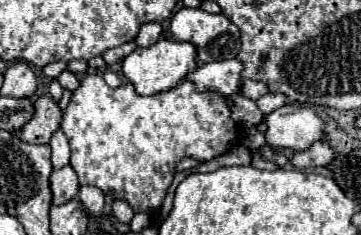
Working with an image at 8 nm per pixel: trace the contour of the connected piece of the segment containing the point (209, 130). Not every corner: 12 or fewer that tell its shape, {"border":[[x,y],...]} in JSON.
{"border":[[88,73],[62,127],[80,185],[156,217],[176,165],[240,139],[222,95]]}

